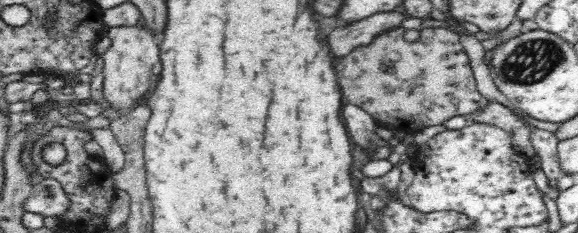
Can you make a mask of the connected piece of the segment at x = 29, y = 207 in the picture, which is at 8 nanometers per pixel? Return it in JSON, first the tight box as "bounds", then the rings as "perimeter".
{"bounds":[23,178,71,217],"perimeter":[[[54,178],[43,179],[33,185],[31,196],[25,200],[23,209],[27,212],[39,213],[45,216],[59,217],[65,210],[69,210],[71,199],[63,191],[63,185]]]}

